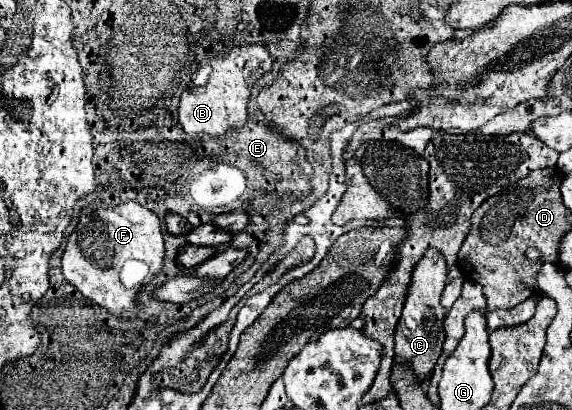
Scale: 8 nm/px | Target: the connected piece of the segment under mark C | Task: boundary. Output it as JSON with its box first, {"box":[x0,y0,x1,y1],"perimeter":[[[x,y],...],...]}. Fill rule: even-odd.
{"box":[394,250,448,380],"perimeter":[[[428,250],[412,274],[408,298],[406,298],[402,316],[396,324],[396,346],[394,346],[396,350],[394,362],[410,366],[418,380],[426,380],[432,376],[436,360],[442,354],[442,344],[446,338],[442,322],[446,312],[440,304],[440,296],[446,282],[448,282],[448,270],[446,270],[444,258],[440,256],[438,250]]]}

